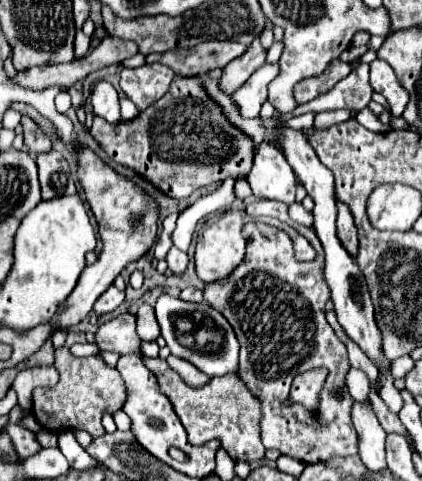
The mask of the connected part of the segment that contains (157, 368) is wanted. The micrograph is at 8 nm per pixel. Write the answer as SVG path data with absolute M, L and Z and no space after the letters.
M144 357L144 365L156 373L160 389L168 395L168 399L174 405L176 415L180 417L188 441L192 445L202 445L212 439L220 439L226 453L238 463L238 461L258 461L264 457L264 445L260 441L260 405L258 399L250 395L246 385L236 375L224 375L224 377L212 377L206 385L194 389L166 365L164 359L148 359Z

